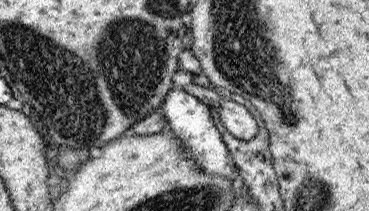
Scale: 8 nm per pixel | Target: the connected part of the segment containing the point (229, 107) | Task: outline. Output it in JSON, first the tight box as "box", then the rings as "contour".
{"box":[219,99,258,140],"contour":[[[233,99],[221,101],[219,114],[225,128],[235,138],[253,140],[258,133],[255,117],[244,105],[233,101]]]}

